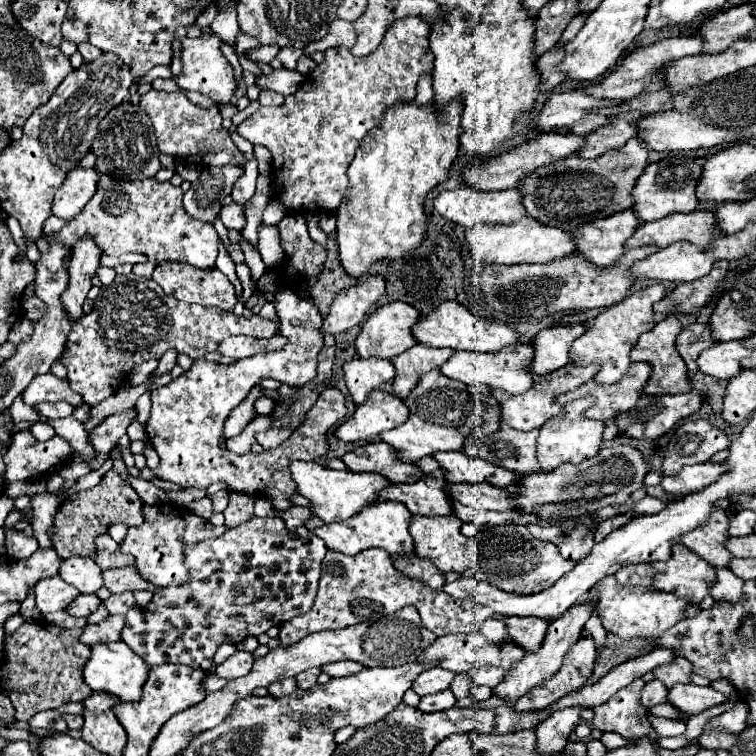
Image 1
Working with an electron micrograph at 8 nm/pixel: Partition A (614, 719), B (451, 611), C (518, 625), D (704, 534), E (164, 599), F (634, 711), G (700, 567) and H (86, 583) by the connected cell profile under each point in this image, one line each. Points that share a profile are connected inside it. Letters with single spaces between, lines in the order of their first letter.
A F
B
C
D
E
G
H

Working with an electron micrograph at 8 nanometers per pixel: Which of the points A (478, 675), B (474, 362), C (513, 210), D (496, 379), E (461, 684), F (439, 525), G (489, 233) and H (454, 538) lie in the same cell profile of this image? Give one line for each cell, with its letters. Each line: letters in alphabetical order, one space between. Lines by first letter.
A
B D
C
E
F H
G

